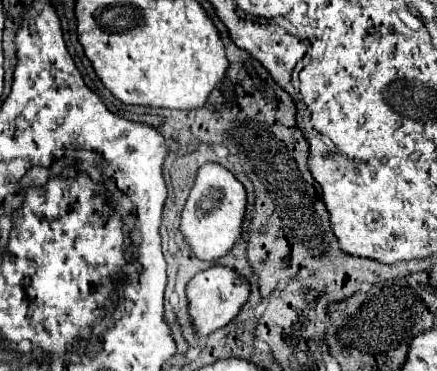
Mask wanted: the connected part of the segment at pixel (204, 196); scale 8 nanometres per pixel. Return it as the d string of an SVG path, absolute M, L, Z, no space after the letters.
M206 163L198 169L194 187L188 195L188 201L182 209L182 219L178 231L182 233L184 241L188 243L192 255L202 261L214 261L226 255L232 245L240 237L242 217L246 209L246 189L236 177L216 163Z

